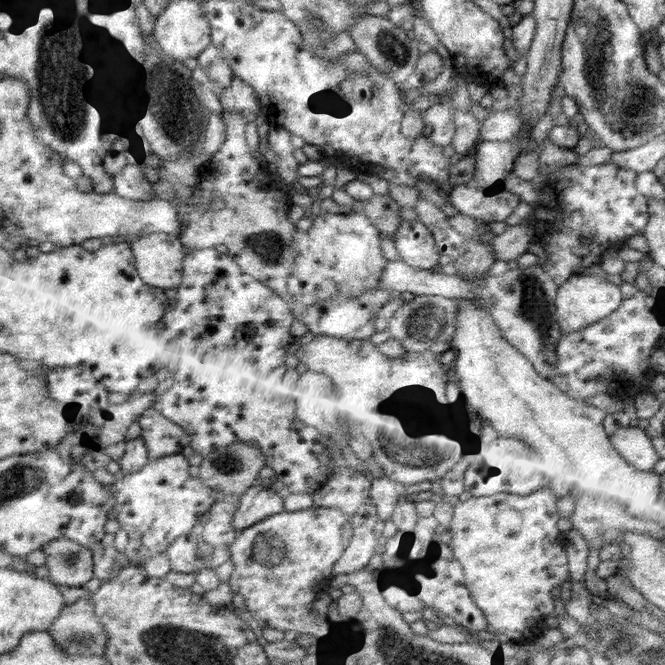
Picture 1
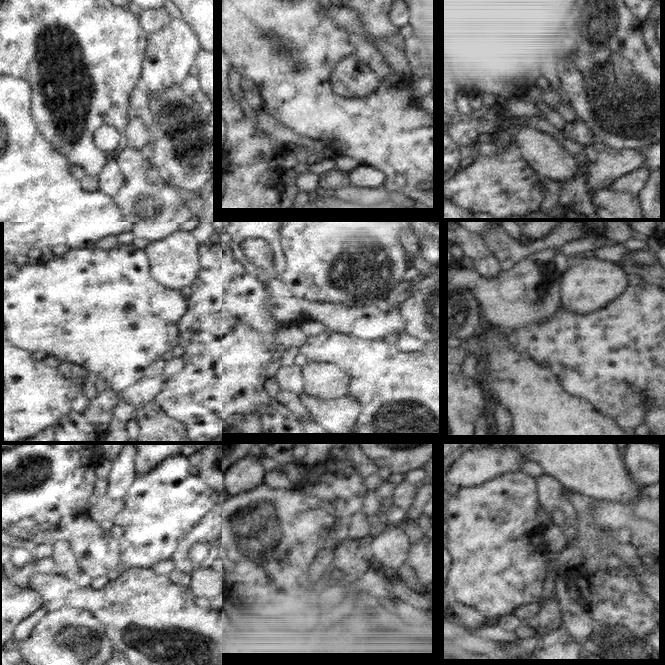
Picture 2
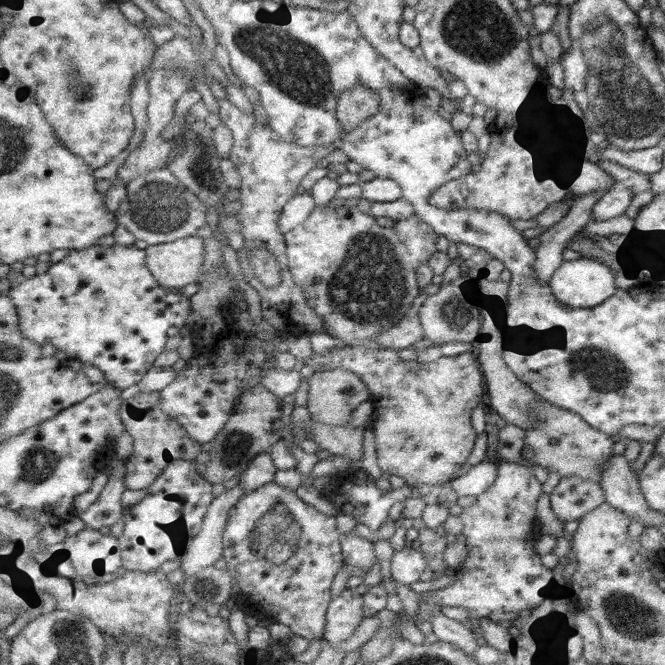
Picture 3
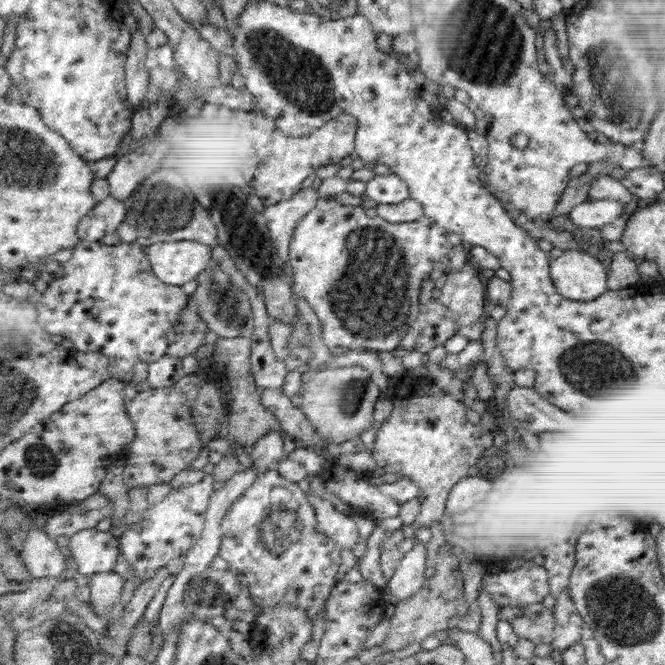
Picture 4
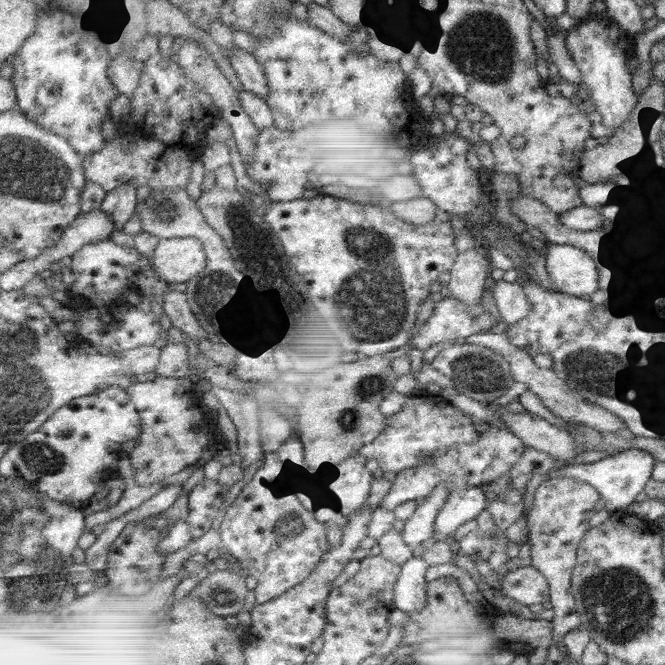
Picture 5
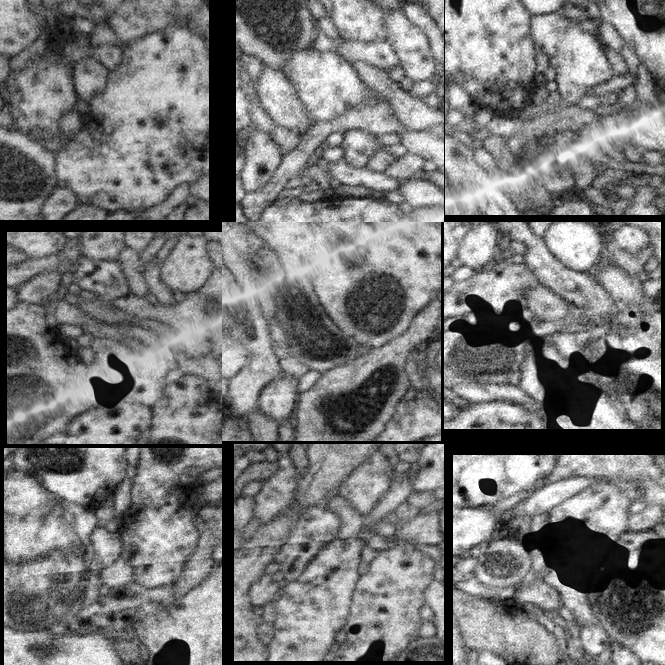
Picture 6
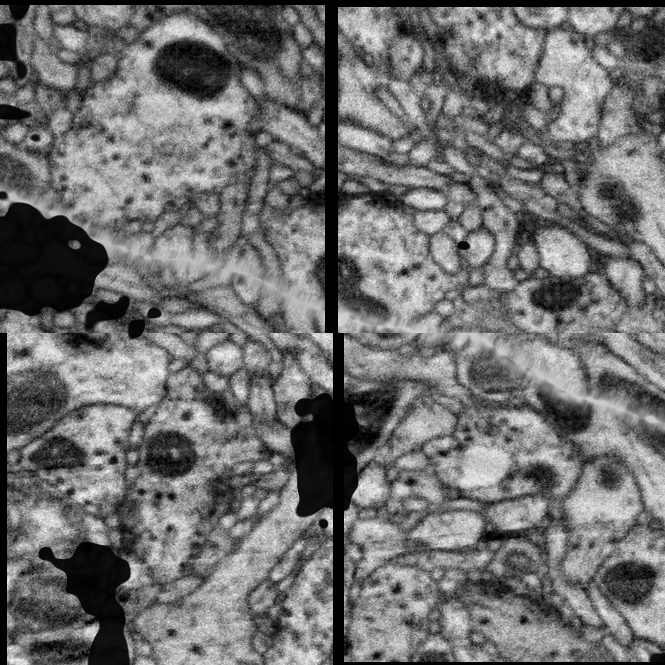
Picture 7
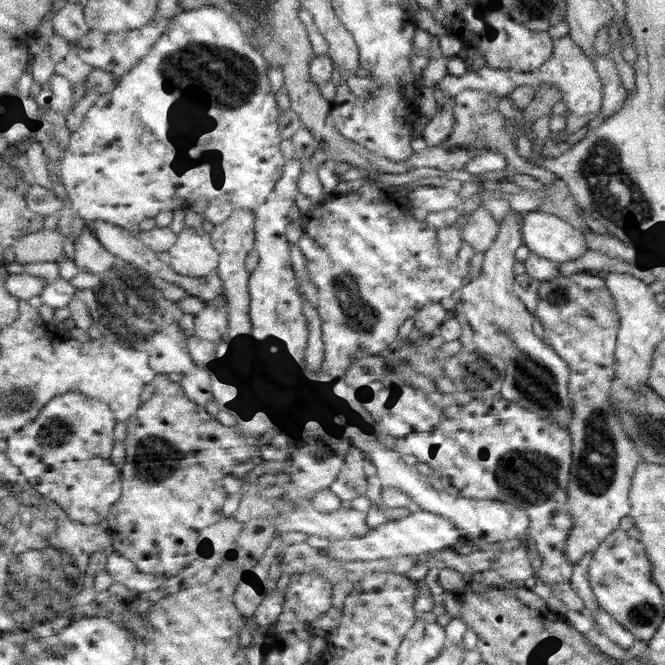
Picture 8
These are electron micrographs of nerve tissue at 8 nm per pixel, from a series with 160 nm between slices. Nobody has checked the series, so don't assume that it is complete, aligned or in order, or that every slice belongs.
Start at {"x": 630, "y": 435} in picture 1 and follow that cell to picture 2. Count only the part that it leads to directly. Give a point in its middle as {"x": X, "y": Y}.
{"x": 644, "y": 462}

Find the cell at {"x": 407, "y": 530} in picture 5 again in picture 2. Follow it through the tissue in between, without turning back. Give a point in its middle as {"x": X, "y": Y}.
{"x": 415, "y": 409}

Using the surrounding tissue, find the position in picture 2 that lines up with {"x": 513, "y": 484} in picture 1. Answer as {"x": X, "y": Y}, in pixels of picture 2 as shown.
{"x": 499, "y": 476}

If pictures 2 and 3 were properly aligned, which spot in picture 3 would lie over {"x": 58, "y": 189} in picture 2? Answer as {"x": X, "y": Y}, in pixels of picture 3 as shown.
{"x": 67, "y": 189}

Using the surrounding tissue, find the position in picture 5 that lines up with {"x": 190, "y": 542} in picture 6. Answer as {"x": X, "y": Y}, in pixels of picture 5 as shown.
{"x": 180, "y": 541}

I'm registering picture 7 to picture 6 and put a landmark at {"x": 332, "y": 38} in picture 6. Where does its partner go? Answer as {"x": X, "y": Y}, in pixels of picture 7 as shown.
{"x": 310, "y": 36}

